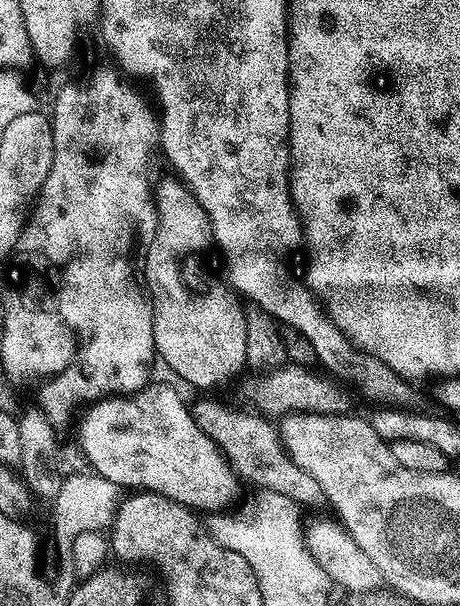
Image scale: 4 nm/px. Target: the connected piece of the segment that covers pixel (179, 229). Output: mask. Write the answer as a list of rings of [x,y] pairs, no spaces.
[[[178,178],[156,183],[153,203],[160,225],[155,241],[146,249],[146,287],[155,314],[155,351],[158,359],[164,360],[185,383],[195,388],[215,388],[244,371],[247,363],[244,305],[222,279],[187,276],[194,270],[199,255],[213,244],[209,218],[187,185]]]

